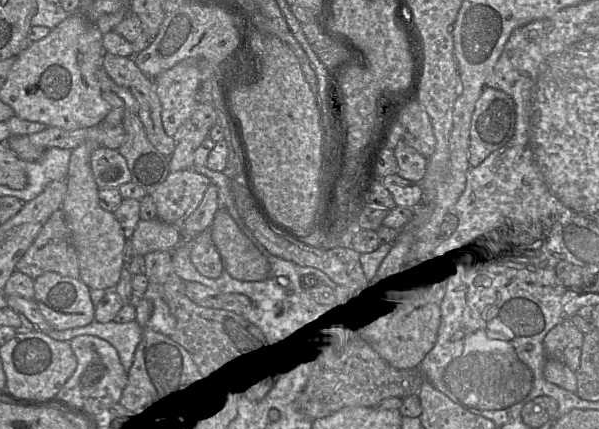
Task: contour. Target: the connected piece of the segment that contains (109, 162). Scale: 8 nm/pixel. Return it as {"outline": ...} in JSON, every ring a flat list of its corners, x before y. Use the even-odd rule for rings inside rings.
{"outline":[[95,148,91,154,90,166,98,189,118,188,132,180,126,159,118,150]]}

